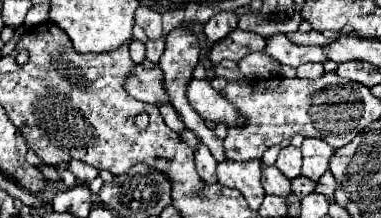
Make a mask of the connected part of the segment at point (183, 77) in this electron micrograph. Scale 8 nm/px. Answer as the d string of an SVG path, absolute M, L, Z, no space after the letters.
M184 26L172 30L172 32L168 34L168 40L166 40L166 50L164 50L164 54L162 54L160 62L158 62L160 70L164 72L162 84L166 84L166 94L170 96L170 104L174 106L174 110L178 112L178 116L182 118L182 122L202 140L202 144L206 144L206 146L210 148L212 156L214 156L218 162L224 162L226 156L224 156L224 150L222 150L222 140L214 136L214 132L212 132L212 130L206 126L206 122L190 108L190 104L188 104L188 100L186 100L186 84L192 80L192 70L194 70L196 64L198 64L198 56L200 56L200 44L198 44L196 36L194 36L190 30L186 30Z

